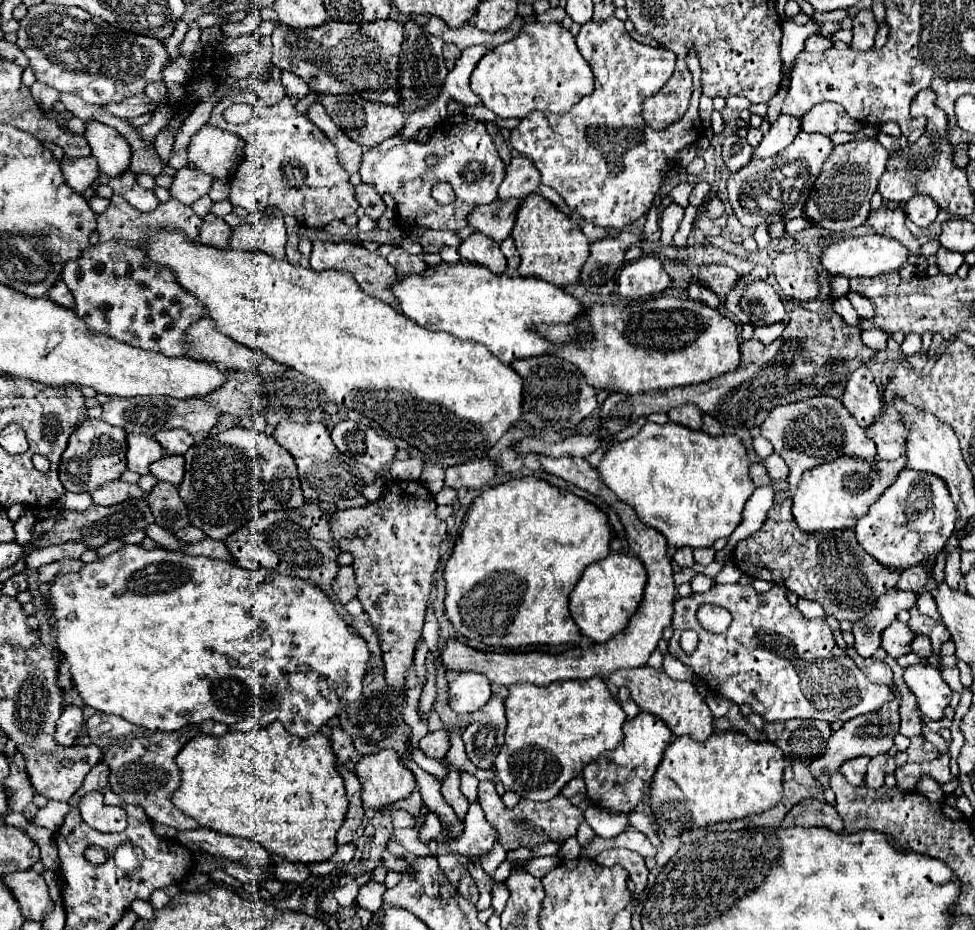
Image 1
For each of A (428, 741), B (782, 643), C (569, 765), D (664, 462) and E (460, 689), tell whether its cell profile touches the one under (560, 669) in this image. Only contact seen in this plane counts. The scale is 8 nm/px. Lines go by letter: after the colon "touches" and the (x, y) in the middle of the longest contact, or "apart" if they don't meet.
A: apart
B: touches (673, 610)
C: touches (554, 681)
D: touches (631, 508)
E: touches (481, 674)

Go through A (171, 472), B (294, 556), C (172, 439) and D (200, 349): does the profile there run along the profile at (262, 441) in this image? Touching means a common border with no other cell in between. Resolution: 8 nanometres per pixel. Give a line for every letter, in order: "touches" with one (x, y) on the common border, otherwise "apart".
A: touches (184, 470)
B: touches (264, 513)
C: touches (189, 447)
D: apart

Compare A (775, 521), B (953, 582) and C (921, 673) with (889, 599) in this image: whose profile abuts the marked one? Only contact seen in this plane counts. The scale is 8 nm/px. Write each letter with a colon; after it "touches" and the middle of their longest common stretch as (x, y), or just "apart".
A: touches (872, 606)
B: apart
C: apart

